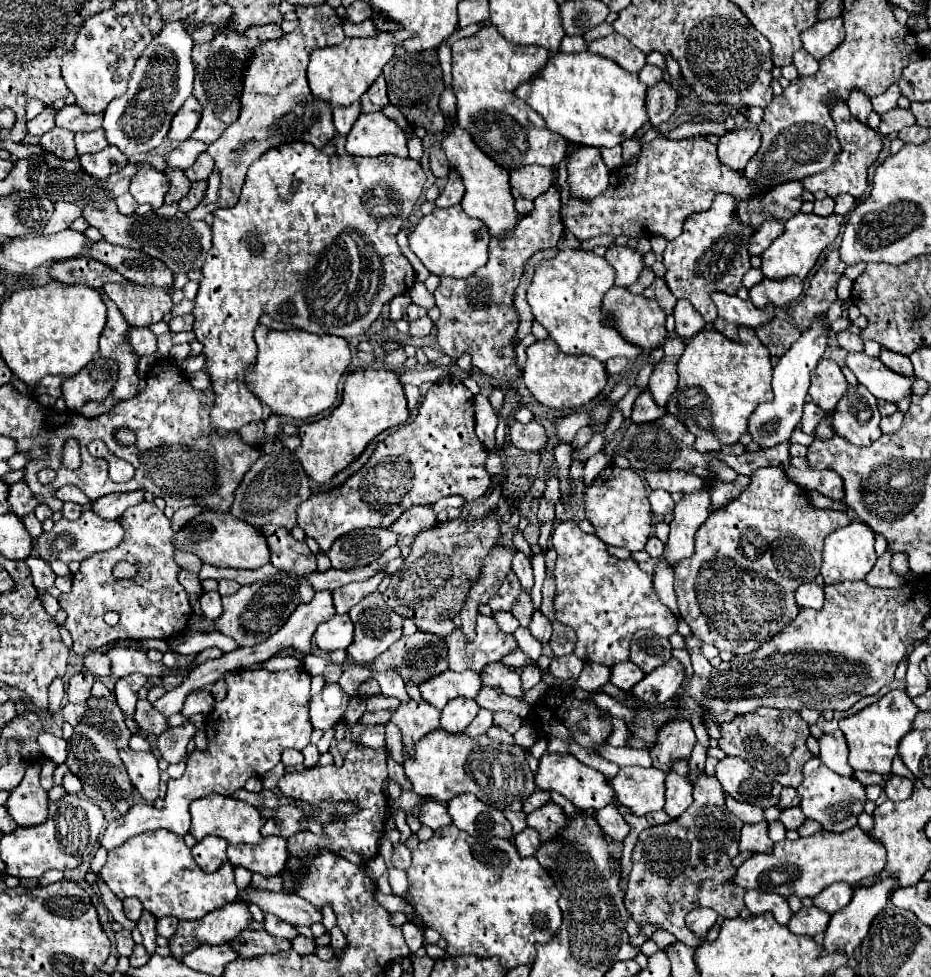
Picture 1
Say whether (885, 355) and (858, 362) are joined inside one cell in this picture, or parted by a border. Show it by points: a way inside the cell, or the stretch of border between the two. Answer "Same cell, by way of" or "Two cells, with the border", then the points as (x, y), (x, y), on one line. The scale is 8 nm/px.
Two cells, with the border (879, 358), (880, 361), (884, 363), (886, 367), (889, 367), (892, 371), (896, 371), (896, 373), (900, 373), (900, 375), (912, 376), (914, 374)

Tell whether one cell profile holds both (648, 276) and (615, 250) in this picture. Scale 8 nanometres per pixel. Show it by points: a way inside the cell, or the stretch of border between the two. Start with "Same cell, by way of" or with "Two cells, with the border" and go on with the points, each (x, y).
Two cells, with the border (628, 288), (631, 287), (634, 283), (636, 283), (638, 277), (640, 276), (640, 273), (644, 270), (644, 267)

